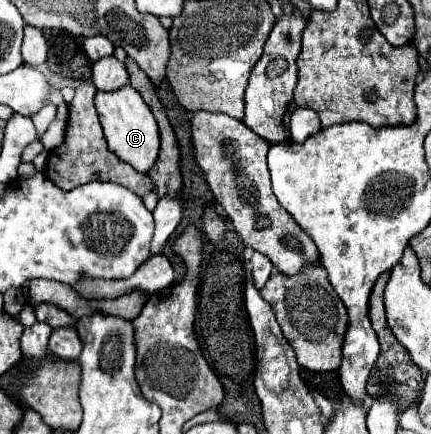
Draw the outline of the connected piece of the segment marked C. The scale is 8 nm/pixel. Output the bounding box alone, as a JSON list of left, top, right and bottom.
[95,86,159,172]

